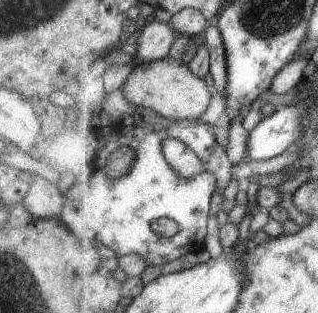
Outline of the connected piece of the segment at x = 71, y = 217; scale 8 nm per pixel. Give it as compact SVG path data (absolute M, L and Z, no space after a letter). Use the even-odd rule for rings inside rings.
M101 120L98 121L83 136L77 147L82 176L77 176L70 186L67 200L61 208L58 219L65 224L65 227L79 242L83 244L85 240L89 240L97 257L106 262L109 258L137 254L145 258L149 266L157 266L161 269L162 265L167 265L169 261L181 259L191 252L203 249L205 237L207 237L207 219L209 219L209 209L211 209L211 197L217 191L217 179L208 170L195 177L180 176L180 173L177 173L168 162L163 142L169 138L178 139L188 145L203 163L207 163L207 159L211 157L211 153L215 149L215 143L217 143L217 136L212 127L207 123L199 125L195 123L188 127L174 126L157 131L143 121L134 129L107 127ZM119 148L131 148L135 153L134 162L128 174L121 178L95 180L103 174L110 155ZM163 218L175 220L179 224L180 230L173 237L166 238L153 231L153 221Z

